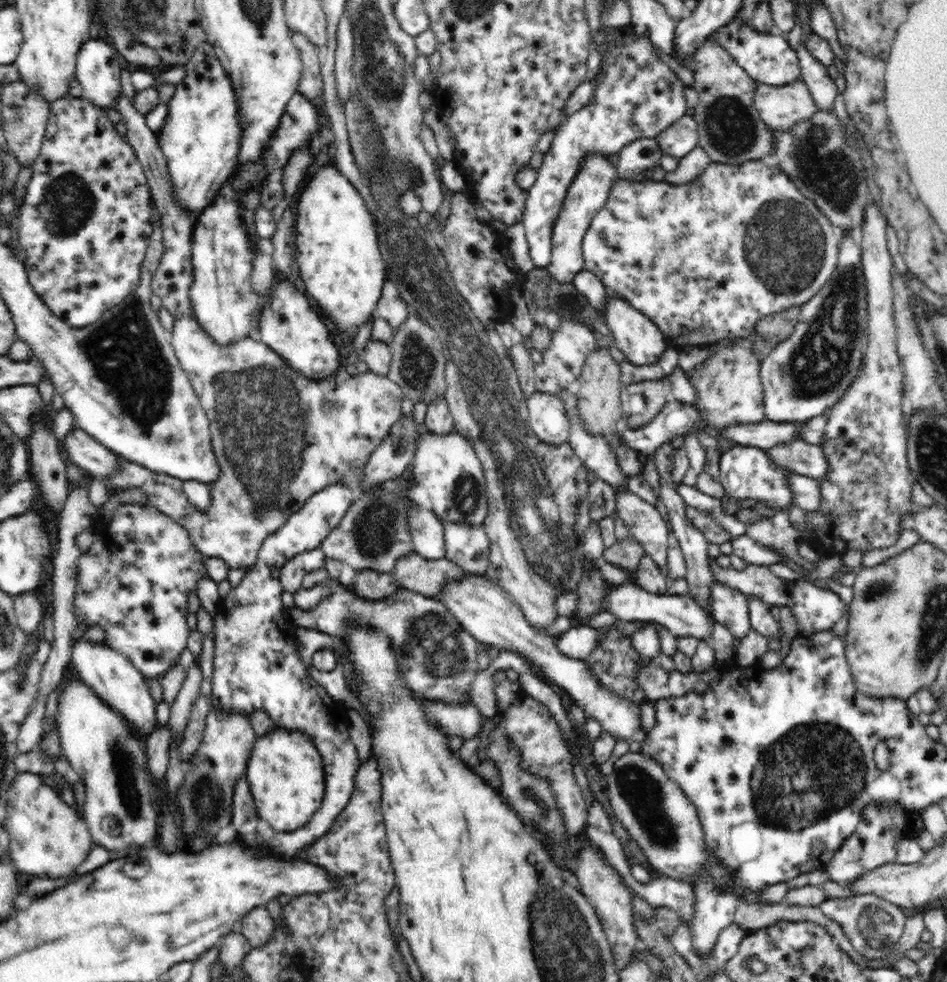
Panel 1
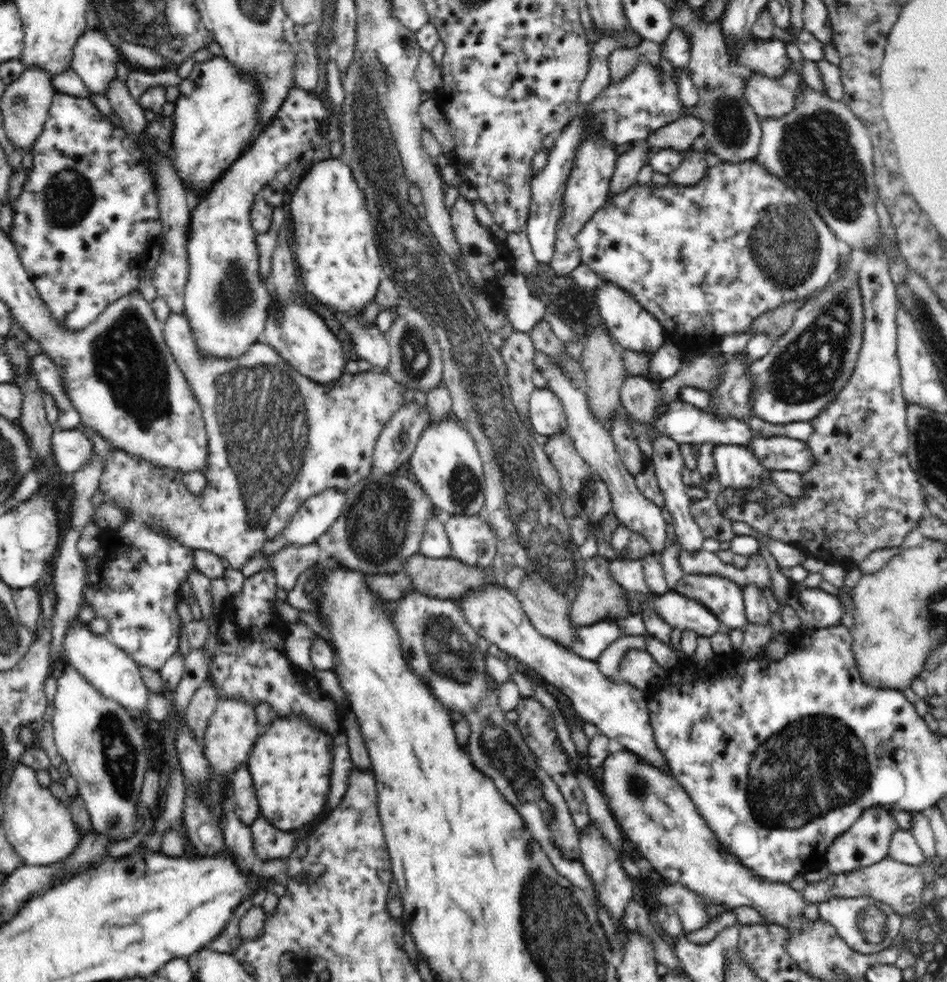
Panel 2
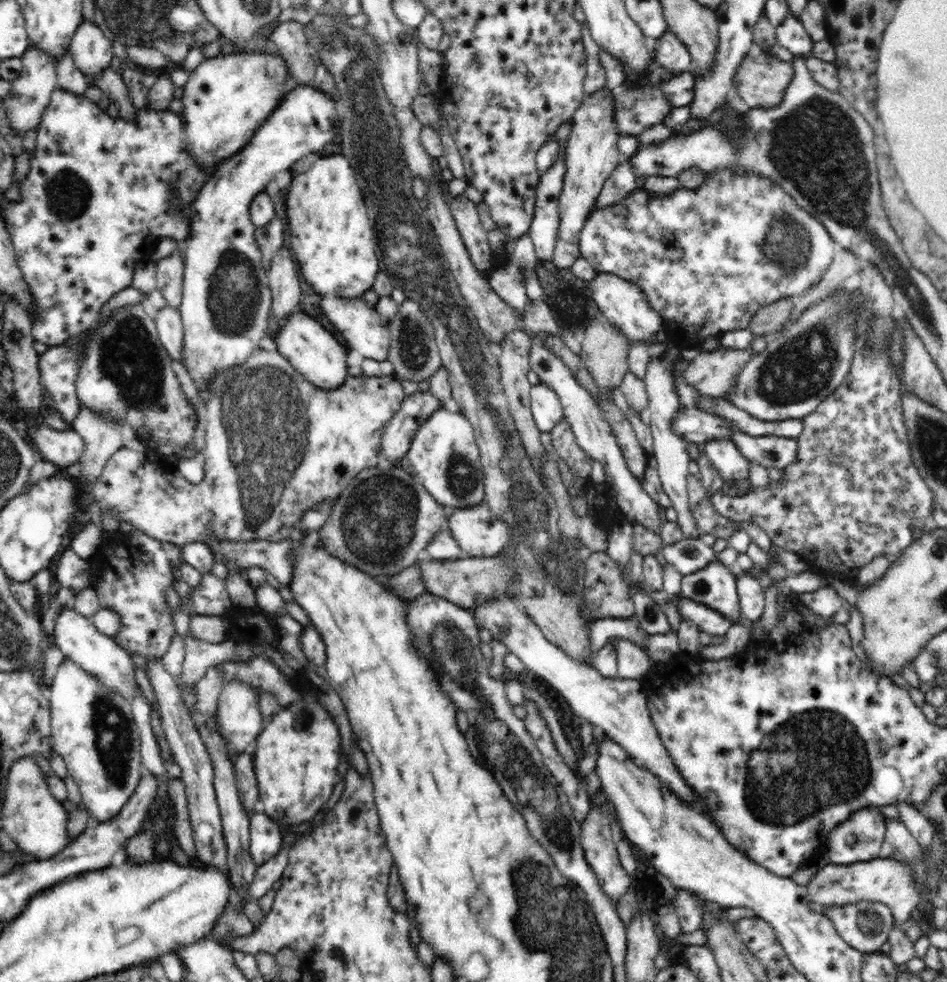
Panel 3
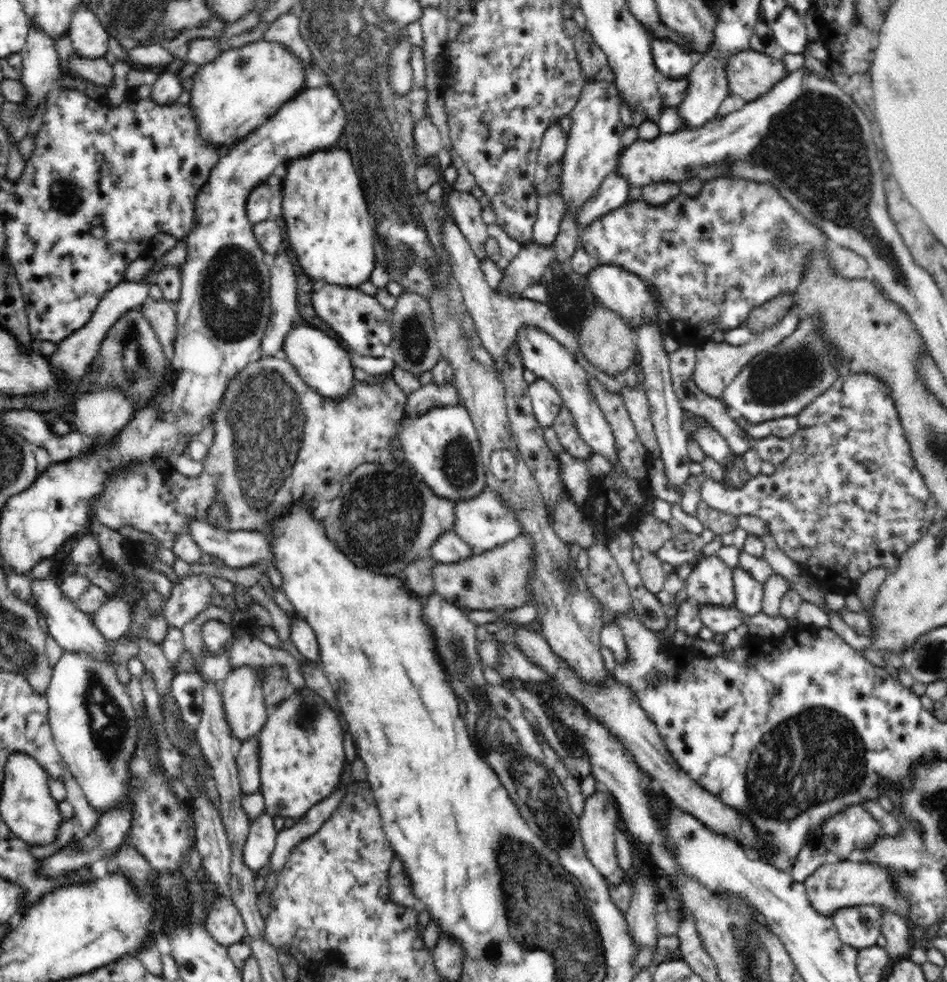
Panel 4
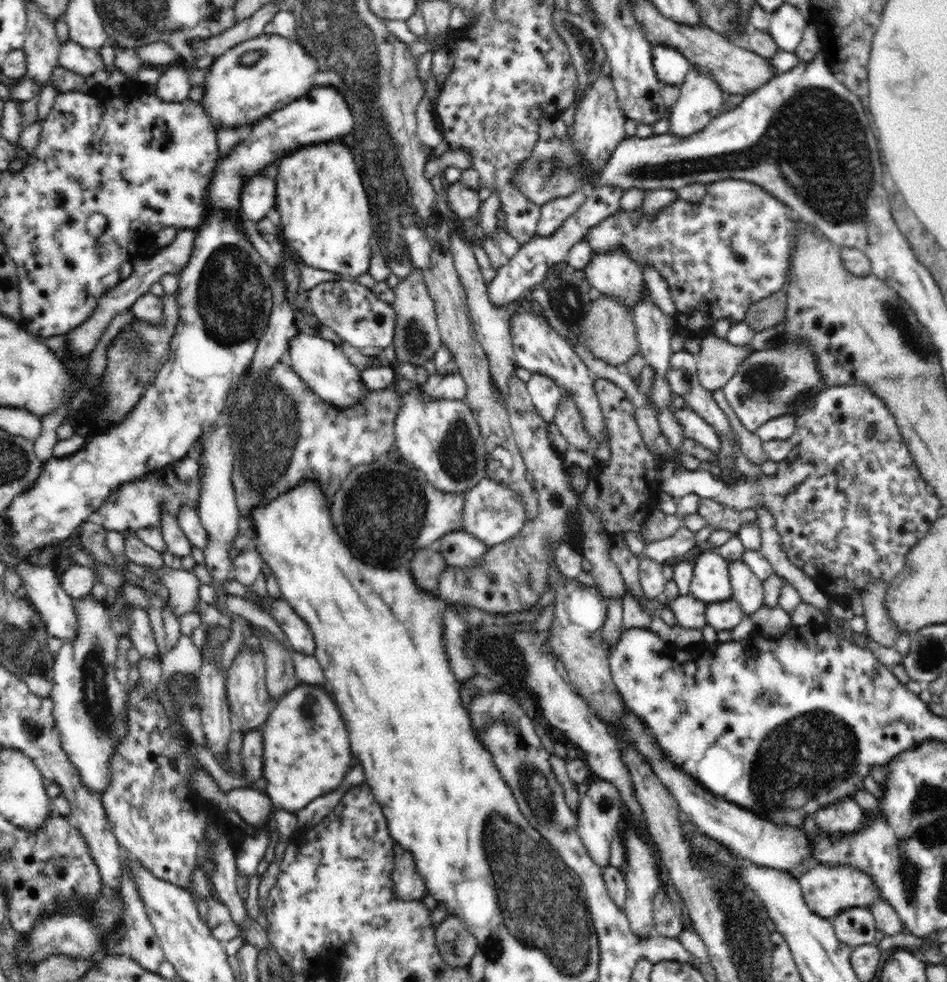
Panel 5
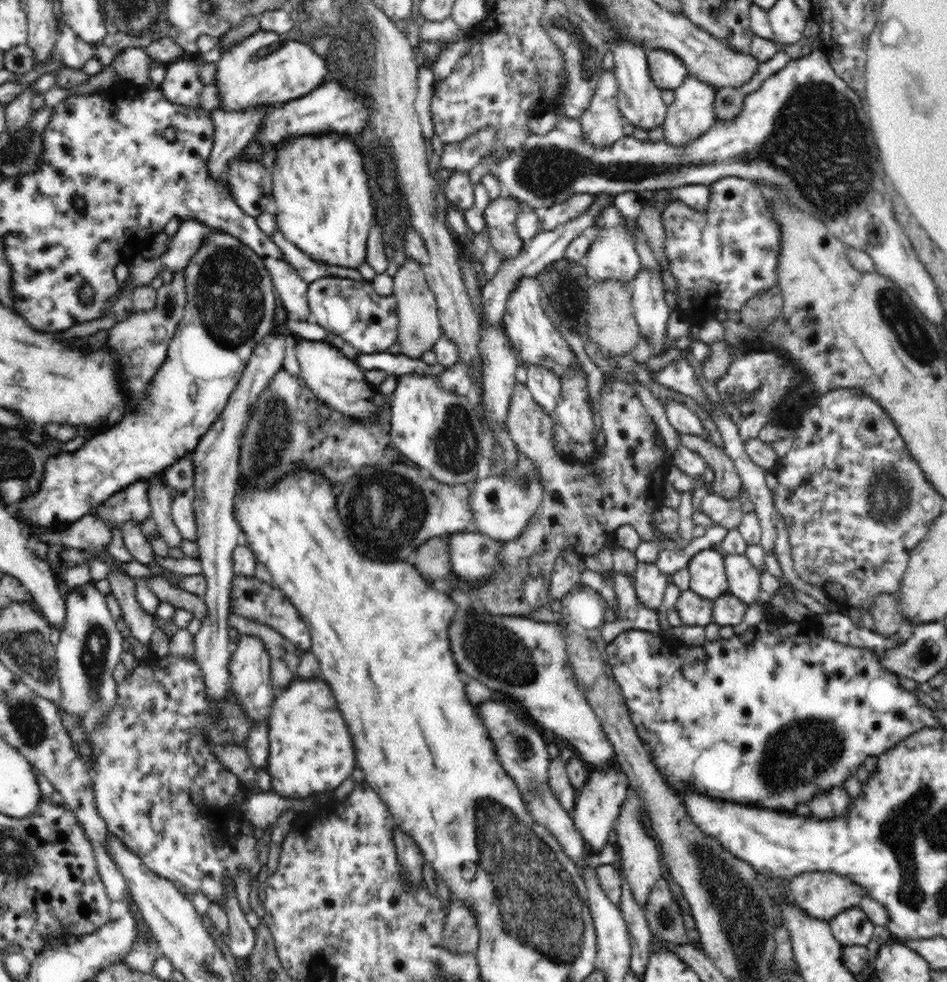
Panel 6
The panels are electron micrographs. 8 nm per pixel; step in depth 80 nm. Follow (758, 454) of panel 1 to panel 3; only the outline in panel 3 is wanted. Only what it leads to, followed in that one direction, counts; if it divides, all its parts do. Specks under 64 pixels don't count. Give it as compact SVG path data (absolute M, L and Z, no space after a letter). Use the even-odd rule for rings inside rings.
M712 440L703 446L708 459L724 481L743 480L750 477L751 462L748 461L730 440Z

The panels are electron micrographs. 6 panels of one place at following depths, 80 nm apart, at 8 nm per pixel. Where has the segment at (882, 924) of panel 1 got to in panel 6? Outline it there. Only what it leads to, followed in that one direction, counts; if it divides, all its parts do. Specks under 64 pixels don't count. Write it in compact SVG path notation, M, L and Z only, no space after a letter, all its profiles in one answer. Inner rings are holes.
M859 907L845 909L828 924L843 947L867 946L879 934L867 913Z

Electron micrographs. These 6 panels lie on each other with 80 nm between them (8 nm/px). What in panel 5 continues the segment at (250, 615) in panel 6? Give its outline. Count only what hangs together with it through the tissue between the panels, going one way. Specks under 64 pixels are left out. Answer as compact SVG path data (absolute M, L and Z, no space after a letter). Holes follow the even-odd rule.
M282 595L280 599L269 597L268 600L263 600L254 596L245 599L256 603L277 621L296 652L314 655L315 640L310 627L291 606L286 604L287 600Z

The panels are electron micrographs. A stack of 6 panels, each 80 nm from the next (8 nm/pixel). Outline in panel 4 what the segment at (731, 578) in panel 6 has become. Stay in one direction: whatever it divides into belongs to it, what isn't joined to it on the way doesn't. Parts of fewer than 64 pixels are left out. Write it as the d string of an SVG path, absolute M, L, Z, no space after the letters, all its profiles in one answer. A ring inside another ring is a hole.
M733 568L735 606L748 617L758 614L763 607L763 583L754 579L748 571Z

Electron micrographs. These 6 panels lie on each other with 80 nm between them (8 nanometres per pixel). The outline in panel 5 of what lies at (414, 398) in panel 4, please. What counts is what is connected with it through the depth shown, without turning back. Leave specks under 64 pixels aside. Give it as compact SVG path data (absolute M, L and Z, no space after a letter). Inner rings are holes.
M458 370L450 374L430 375L428 380L421 384L421 394L432 398L461 400L466 396L466 383Z

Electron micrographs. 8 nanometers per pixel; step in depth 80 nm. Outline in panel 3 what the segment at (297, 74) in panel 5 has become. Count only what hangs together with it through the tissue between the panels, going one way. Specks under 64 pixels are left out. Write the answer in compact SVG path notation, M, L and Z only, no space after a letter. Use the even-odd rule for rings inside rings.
M226 50L216 57L206 59L191 71L184 86L184 96L181 99L183 108L180 114L184 117L185 124L182 132L183 141L187 144L187 150L191 152L195 162L208 168L211 174L222 160L234 156L244 148L280 101L284 100L285 84L290 77L291 72L283 56L272 50L241 54Z

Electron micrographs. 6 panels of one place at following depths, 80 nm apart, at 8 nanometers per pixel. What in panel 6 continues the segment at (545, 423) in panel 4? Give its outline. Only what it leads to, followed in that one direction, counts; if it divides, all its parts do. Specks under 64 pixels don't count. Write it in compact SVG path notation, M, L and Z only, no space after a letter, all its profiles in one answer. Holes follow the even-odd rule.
M535 364L526 366L526 370L525 385L527 389L532 393L534 400L545 410L545 413L552 415L562 396L561 378L551 370Z

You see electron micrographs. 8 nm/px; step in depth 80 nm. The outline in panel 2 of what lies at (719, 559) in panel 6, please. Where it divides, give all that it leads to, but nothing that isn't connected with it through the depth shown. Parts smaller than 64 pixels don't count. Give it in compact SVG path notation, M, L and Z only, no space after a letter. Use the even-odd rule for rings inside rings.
M685 575L675 591L700 601L729 630L744 628L746 618L742 589L732 580L720 575Z

